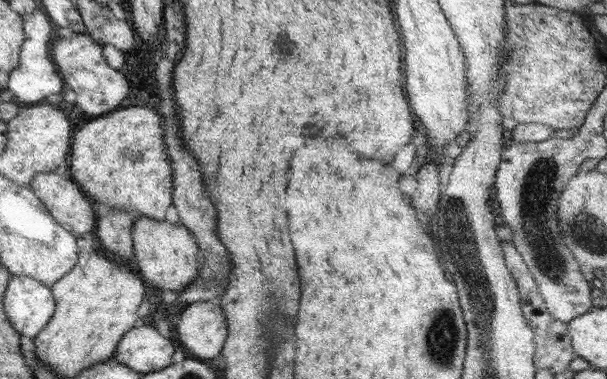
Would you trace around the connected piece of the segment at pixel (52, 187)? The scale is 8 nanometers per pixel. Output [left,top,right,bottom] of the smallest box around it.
[30,167,95,238]

